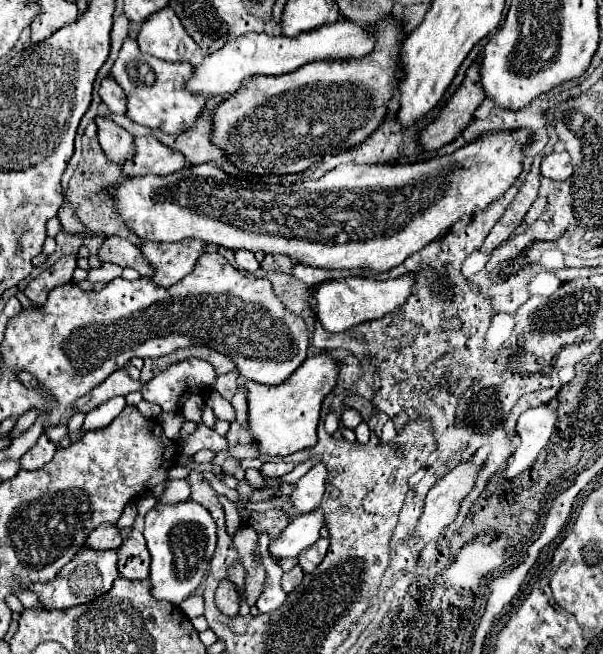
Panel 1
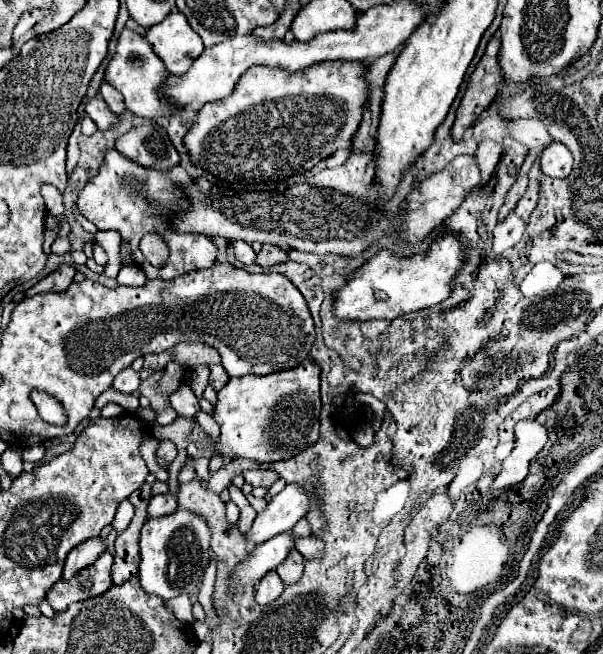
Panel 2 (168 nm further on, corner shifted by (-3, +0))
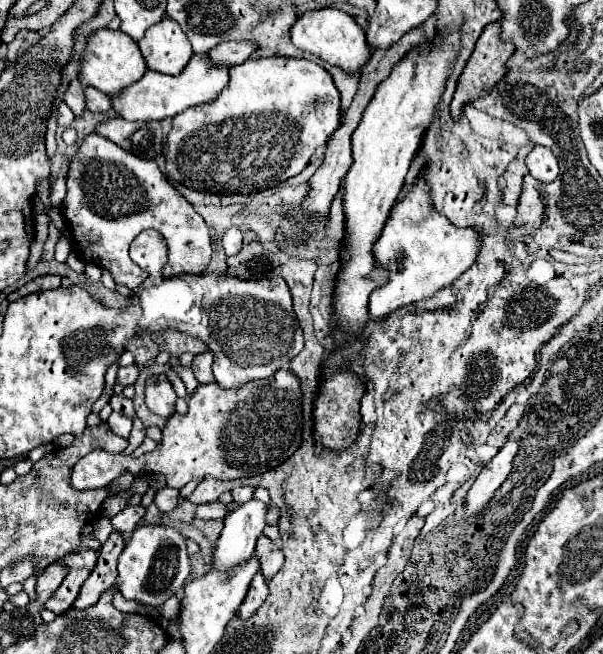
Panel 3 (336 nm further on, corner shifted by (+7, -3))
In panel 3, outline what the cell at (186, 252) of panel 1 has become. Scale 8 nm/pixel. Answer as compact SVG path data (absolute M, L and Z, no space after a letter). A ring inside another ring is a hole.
M88 135L82 143L82 147L78 149L78 153L74 155L74 161L70 163L70 171L68 171L68 179L66 179L66 199L64 199L64 219L72 231L72 237L76 239L76 253L82 255L84 261L96 263L104 269L108 269L114 277L116 283L126 285L128 289L136 289L142 285L142 281L146 279L146 273L128 257L128 243L134 239L136 233L144 231L144 229L156 229L158 233L162 233L162 237L168 243L168 263L162 269L164 277L174 277L174 275L182 275L182 273L204 273L208 263L210 263L210 231L202 219L202 215L198 215L192 207L192 203L188 203L166 179L166 175L160 171L158 163L152 159L140 159L136 155L130 155L128 151L124 151L122 147L110 143L108 139L102 139L100 135Z

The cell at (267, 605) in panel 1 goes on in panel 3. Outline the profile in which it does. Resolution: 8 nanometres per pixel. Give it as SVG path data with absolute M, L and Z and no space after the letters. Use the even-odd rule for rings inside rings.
M258 573L250 583L244 603L240 605L240 617L248 619L250 615L254 615L256 609L266 601L266 597L268 597L268 585L266 585L266 579Z

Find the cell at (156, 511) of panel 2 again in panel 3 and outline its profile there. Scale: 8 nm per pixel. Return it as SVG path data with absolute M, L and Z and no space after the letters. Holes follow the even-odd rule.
M130 505L130 507L126 507L122 513L118 513L116 517L112 517L110 521L112 521L112 525L114 525L114 529L116 531L120 531L120 533L126 533L126 531L134 531L136 529L136 525L140 523L140 519L146 515L146 507L142 507L142 505Z

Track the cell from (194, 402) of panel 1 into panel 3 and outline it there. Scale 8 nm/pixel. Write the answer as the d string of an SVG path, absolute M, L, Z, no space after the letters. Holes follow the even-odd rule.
M166 375L148 377L146 381L146 405L156 415L168 419L176 411L176 391Z

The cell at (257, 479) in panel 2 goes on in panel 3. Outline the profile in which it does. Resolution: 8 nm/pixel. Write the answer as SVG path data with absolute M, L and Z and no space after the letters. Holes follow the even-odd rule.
M246 485L246 487L236 487L236 489L232 491L232 495L234 495L234 501L238 501L238 503L244 503L244 501L250 501L250 499L252 499L254 491L256 491L256 487L252 487L252 485Z

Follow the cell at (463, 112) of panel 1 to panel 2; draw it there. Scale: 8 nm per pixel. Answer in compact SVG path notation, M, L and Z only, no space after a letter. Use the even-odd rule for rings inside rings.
M492 38L488 42L488 48L478 62L476 70L470 76L468 88L464 92L462 104L458 106L456 112L456 122L452 128L452 138L462 140L466 128L478 120L478 116L494 102L498 96L500 84L502 84L502 68L498 64L498 50L500 50L500 40Z

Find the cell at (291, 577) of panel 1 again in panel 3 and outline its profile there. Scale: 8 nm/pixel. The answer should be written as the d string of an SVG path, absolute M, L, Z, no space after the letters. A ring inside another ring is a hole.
M262 535L262 539L258 539L256 555L258 555L258 559L262 559L262 575L266 579L272 579L282 569L282 565L284 565L284 553L282 553L282 549L276 547L264 535Z

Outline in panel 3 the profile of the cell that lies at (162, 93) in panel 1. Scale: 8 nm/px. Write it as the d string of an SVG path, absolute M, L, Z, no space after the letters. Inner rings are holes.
M96 31L88 39L88 47L82 55L82 67L80 67L80 79L86 81L86 85L92 85L94 89L106 93L106 95L118 95L146 73L146 61L136 45L126 33L122 31Z

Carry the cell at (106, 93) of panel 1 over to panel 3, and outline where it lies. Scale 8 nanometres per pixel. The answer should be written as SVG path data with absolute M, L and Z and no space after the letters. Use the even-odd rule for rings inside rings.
M86 87L86 105L88 105L88 111L94 111L94 113L106 113L112 107L110 97L98 93L98 89L94 87Z

